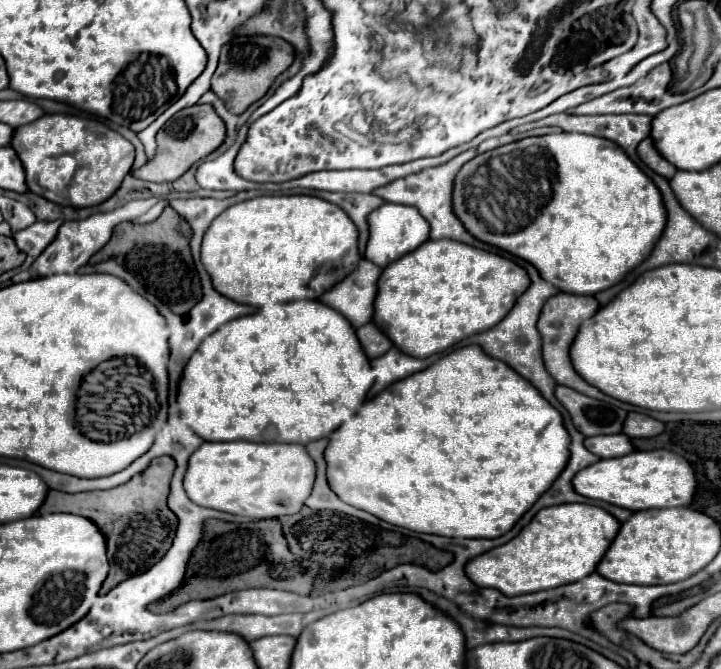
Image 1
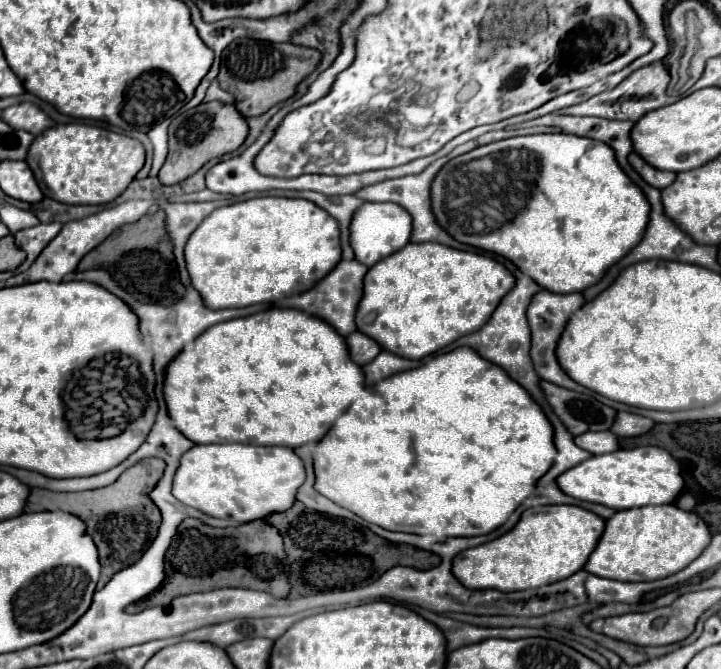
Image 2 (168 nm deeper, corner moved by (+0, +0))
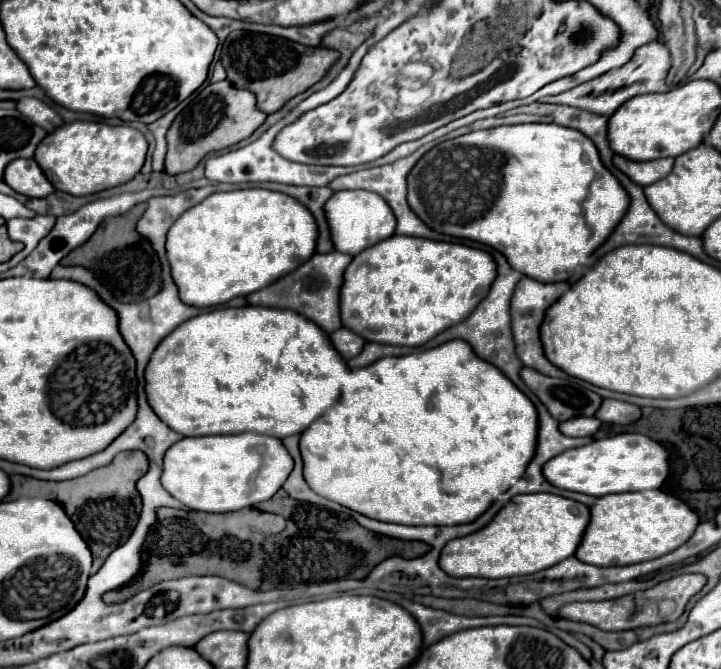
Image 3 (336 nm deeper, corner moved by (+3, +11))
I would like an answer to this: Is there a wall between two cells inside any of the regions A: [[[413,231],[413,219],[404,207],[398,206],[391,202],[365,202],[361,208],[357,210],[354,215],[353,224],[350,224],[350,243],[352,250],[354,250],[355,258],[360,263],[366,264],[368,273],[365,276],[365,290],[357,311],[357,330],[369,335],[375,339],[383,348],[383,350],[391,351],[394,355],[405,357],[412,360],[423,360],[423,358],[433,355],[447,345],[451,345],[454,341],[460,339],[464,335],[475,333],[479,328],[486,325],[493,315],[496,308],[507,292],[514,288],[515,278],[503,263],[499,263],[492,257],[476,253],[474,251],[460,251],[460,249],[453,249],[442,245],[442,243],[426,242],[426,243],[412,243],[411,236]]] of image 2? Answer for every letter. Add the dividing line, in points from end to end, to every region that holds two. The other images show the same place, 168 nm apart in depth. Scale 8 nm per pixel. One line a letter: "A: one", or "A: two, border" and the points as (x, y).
A: two, border (410, 242), (392, 254), (381, 258), (368, 268)

